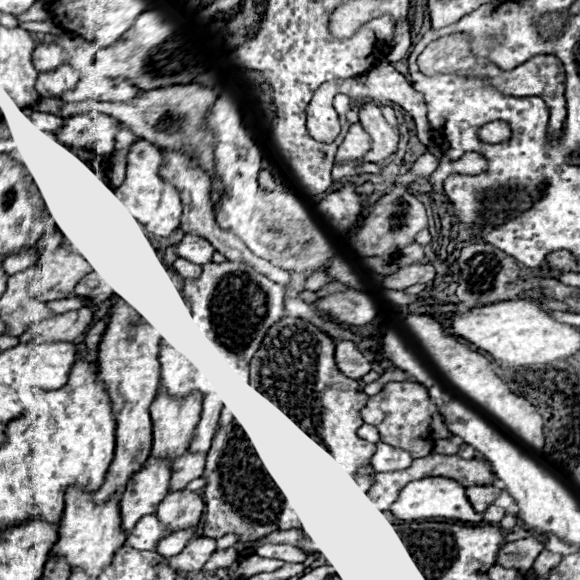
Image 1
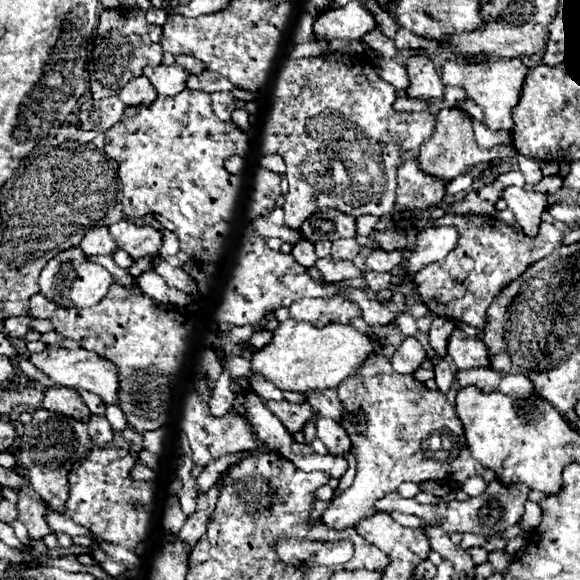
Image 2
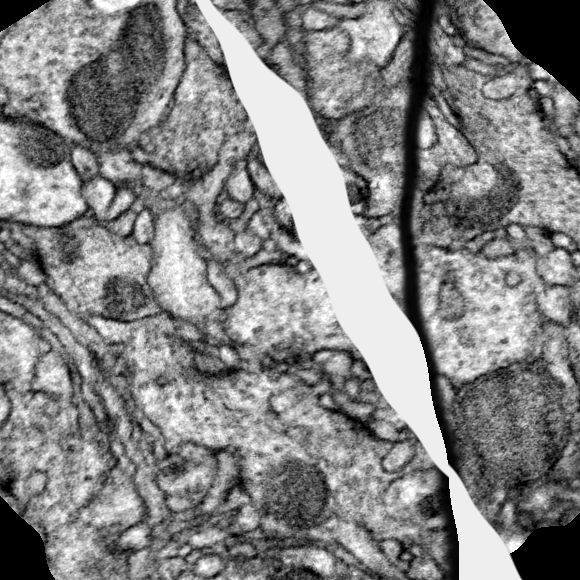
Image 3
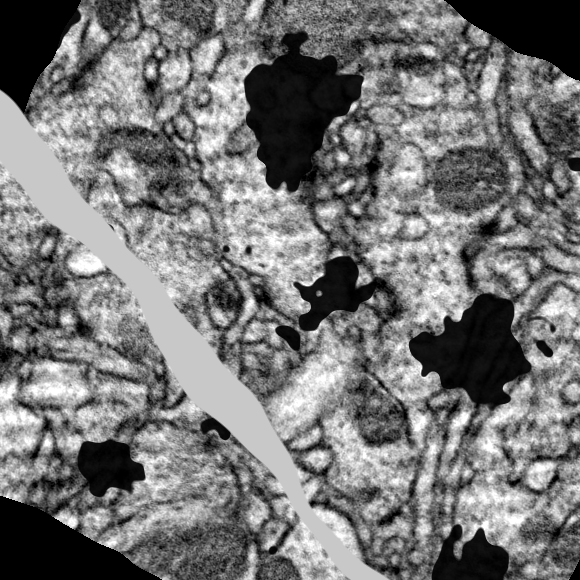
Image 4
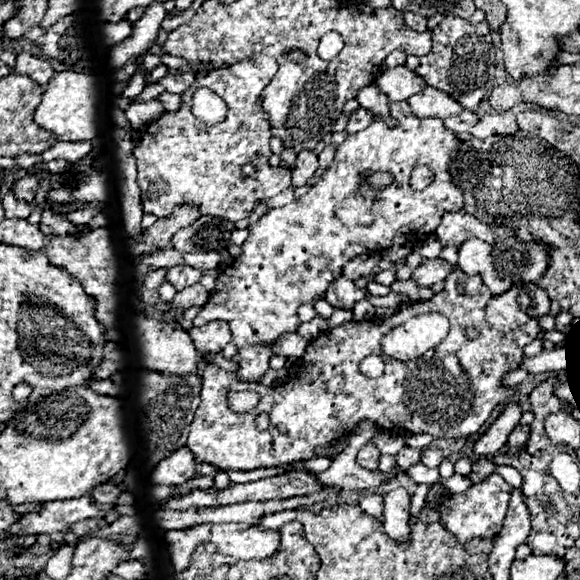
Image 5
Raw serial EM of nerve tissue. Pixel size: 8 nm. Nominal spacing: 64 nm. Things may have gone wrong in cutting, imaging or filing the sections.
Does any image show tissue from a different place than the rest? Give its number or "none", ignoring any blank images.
1

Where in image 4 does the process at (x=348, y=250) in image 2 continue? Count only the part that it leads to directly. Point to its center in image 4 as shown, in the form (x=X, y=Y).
(x=254, y=331)

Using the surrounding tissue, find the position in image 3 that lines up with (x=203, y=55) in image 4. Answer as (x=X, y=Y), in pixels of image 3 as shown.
(x=551, y=297)

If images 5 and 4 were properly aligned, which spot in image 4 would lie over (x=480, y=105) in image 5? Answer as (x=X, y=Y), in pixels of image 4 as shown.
(x=229, y=18)

